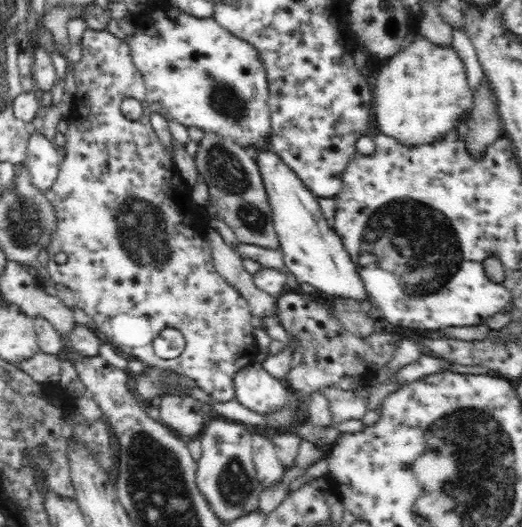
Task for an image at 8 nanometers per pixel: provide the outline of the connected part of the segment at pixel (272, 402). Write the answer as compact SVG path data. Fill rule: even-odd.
M253 362L241 369L235 379L236 400L247 409L261 415L275 413L283 407L297 405L293 390L279 378L272 377L262 366Z

